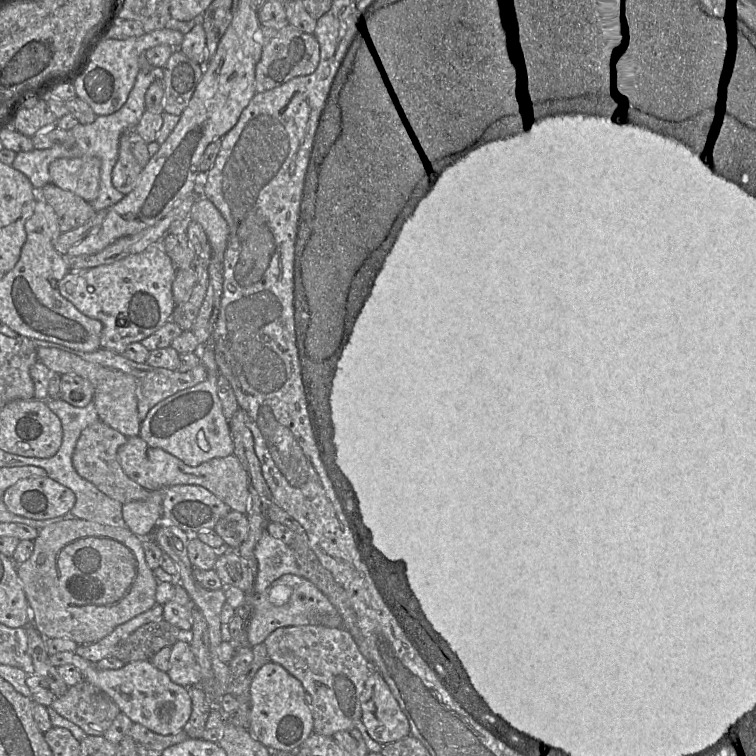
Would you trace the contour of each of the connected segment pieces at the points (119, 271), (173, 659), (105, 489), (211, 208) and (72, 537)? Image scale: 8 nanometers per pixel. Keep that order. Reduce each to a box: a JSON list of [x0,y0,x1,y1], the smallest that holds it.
[[58,243,176,354],[168,636,200,688],[72,420,150,504],[189,197,229,263],[16,518,158,645]]

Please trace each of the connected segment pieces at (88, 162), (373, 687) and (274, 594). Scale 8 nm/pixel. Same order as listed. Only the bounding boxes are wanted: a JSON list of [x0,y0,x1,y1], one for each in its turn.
[[48,156,100,203],[361,671,411,745],[236,574,339,647]]

